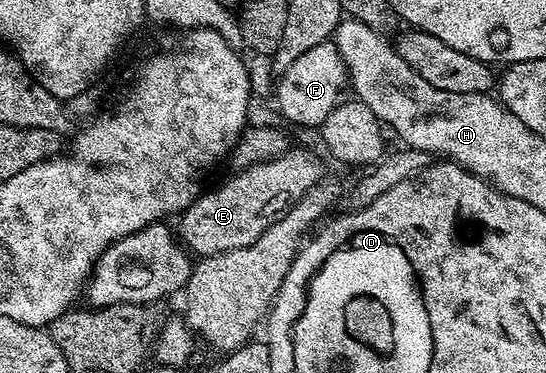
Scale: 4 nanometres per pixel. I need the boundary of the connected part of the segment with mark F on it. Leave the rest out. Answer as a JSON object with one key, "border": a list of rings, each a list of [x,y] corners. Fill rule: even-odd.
{"border":[[[327,41],[296,57],[296,61],[292,61],[292,65],[281,72],[276,83],[276,107],[285,122],[287,119],[302,127],[317,128],[328,117],[328,113],[332,113],[332,109],[346,102],[351,91],[350,74],[346,72],[340,49],[333,41]]]}

